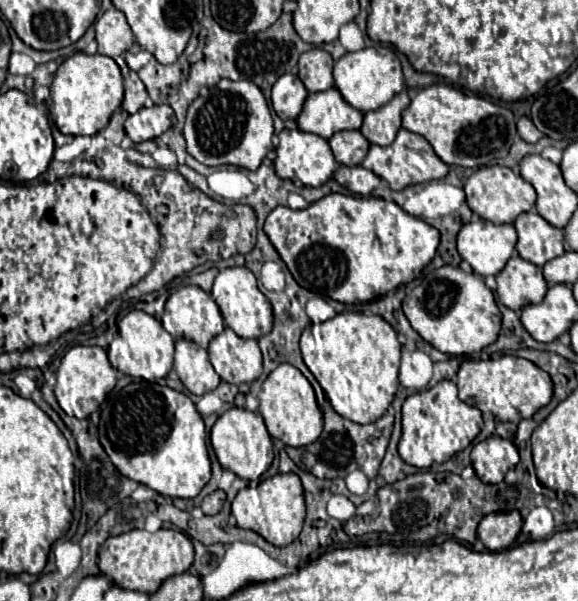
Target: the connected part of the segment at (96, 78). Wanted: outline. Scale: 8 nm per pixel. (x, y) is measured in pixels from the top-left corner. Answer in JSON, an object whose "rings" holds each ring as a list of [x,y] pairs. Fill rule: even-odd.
{"rings":[[[76,52],[58,66],[46,106],[53,123],[62,134],[92,136],[106,126],[110,116],[122,104],[122,100],[124,100],[124,82],[118,64],[102,54],[90,56],[84,52]]]}

